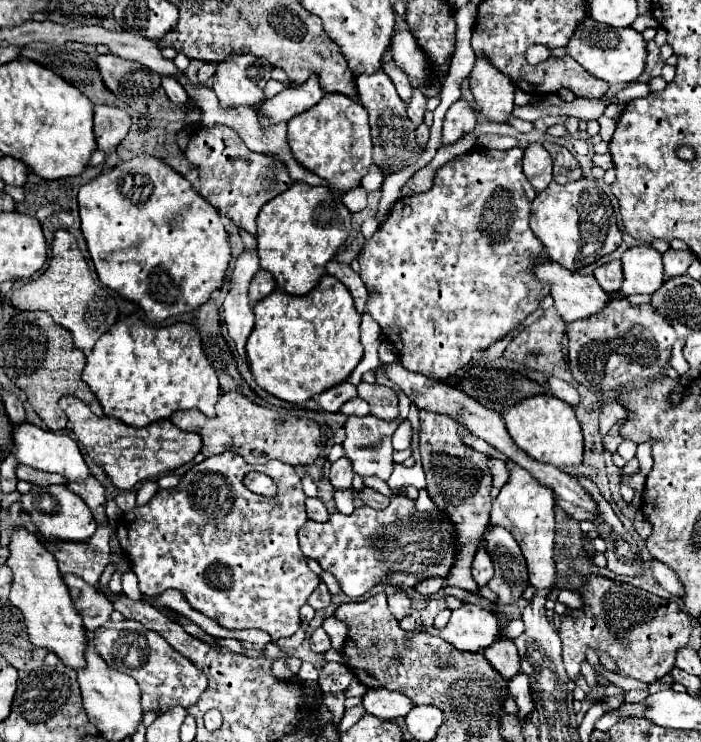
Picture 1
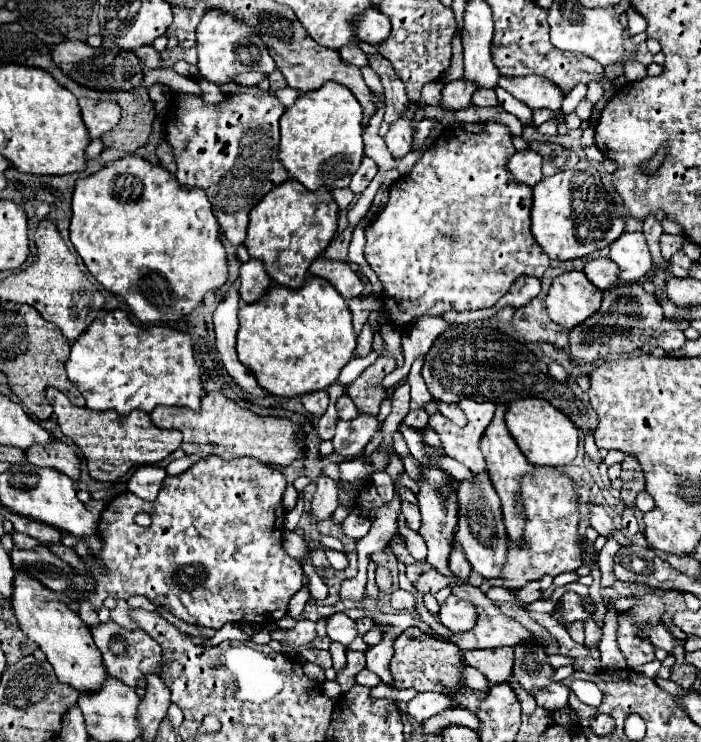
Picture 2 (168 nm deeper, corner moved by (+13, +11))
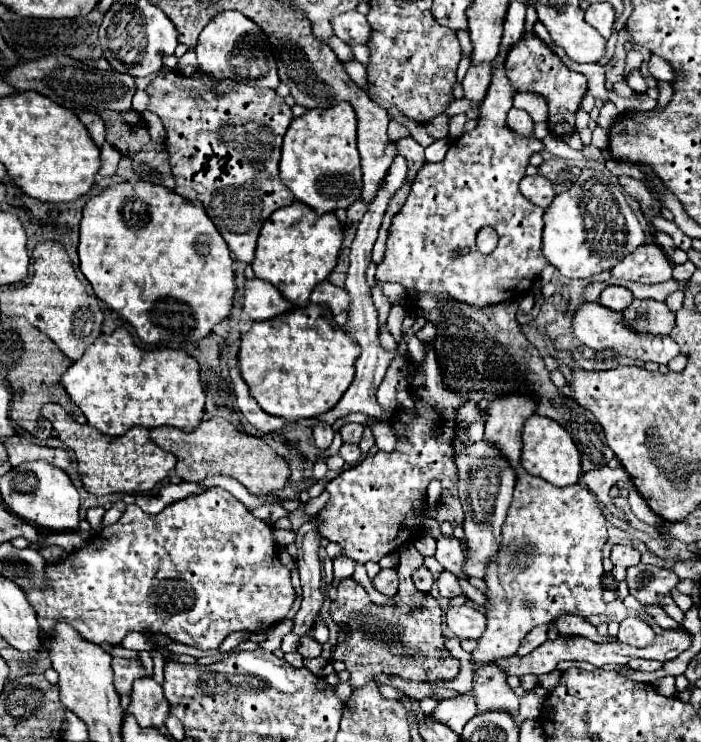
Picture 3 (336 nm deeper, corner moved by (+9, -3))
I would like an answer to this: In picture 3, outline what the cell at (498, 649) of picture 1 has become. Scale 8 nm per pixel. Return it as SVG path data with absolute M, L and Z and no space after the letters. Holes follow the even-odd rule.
M484 664L474 672L472 692L480 712L510 710L512 714L520 706L520 698L508 684L508 674L498 664Z

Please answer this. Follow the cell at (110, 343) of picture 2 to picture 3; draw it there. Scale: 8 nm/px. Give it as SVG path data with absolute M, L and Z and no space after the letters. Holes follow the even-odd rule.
M118 328L112 334L102 334L92 346L76 360L62 376L62 384L70 398L80 406L88 424L108 436L122 436L132 426L156 428L156 426L176 426L184 432L192 432L204 414L204 392L198 374L198 362L188 356L184 350L164 348L156 352L144 352L134 344L134 338L126 328Z

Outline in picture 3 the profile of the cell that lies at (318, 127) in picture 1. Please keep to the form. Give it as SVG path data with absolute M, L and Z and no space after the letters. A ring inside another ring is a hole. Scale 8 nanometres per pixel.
M348 102L320 110L306 110L294 118L284 134L280 178L296 200L314 208L318 214L348 208L362 194L362 168L356 148L356 114Z

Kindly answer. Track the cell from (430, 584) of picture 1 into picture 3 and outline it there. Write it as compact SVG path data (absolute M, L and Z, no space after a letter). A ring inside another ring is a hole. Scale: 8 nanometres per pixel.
M420 566L420 570L412 574L412 580L414 580L414 586L416 586L420 592L430 592L430 588L432 588L432 584L434 584L430 570L424 568L424 566Z

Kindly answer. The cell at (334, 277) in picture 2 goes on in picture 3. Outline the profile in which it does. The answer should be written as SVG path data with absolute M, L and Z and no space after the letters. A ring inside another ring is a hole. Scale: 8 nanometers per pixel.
M324 280L324 282L320 282L320 284L314 288L310 300L312 300L314 304L324 304L324 306L328 306L330 312L334 314L334 322L336 322L338 326L344 326L344 324L346 324L346 320L348 320L348 310L350 310L350 306L352 306L352 300L350 300L350 294L348 294L344 288L334 286L332 282Z

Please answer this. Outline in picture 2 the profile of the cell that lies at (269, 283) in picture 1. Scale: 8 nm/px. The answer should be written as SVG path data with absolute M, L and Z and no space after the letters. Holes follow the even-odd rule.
M250 258L246 264L240 268L240 298L246 304L258 302L262 294L268 292L272 280L264 270L264 264L256 258Z

